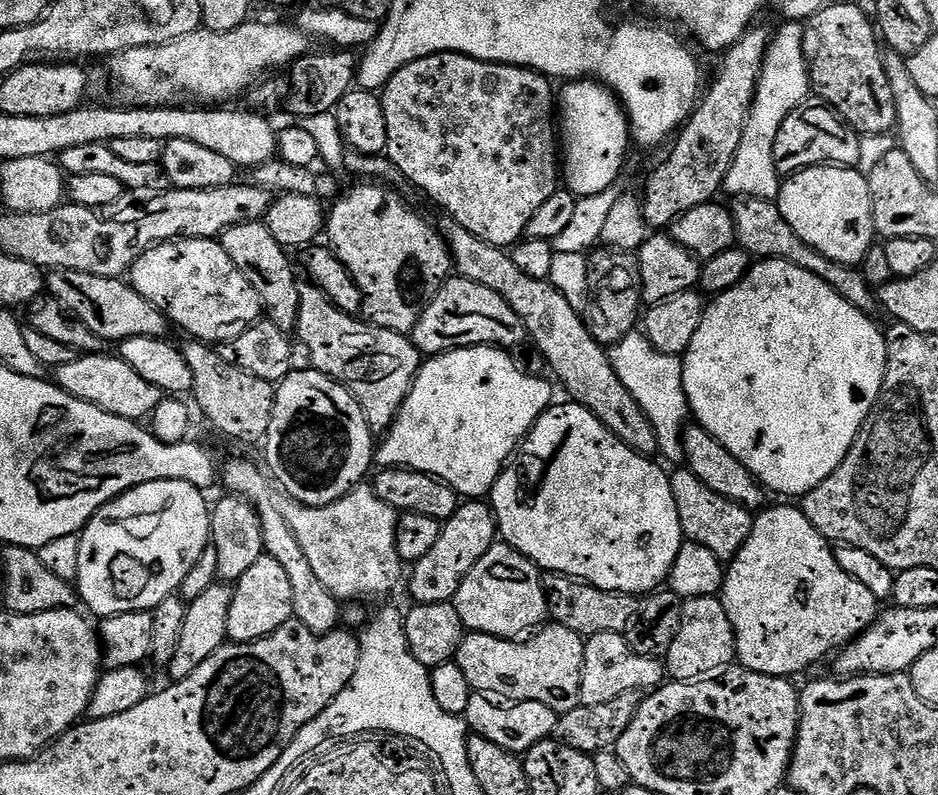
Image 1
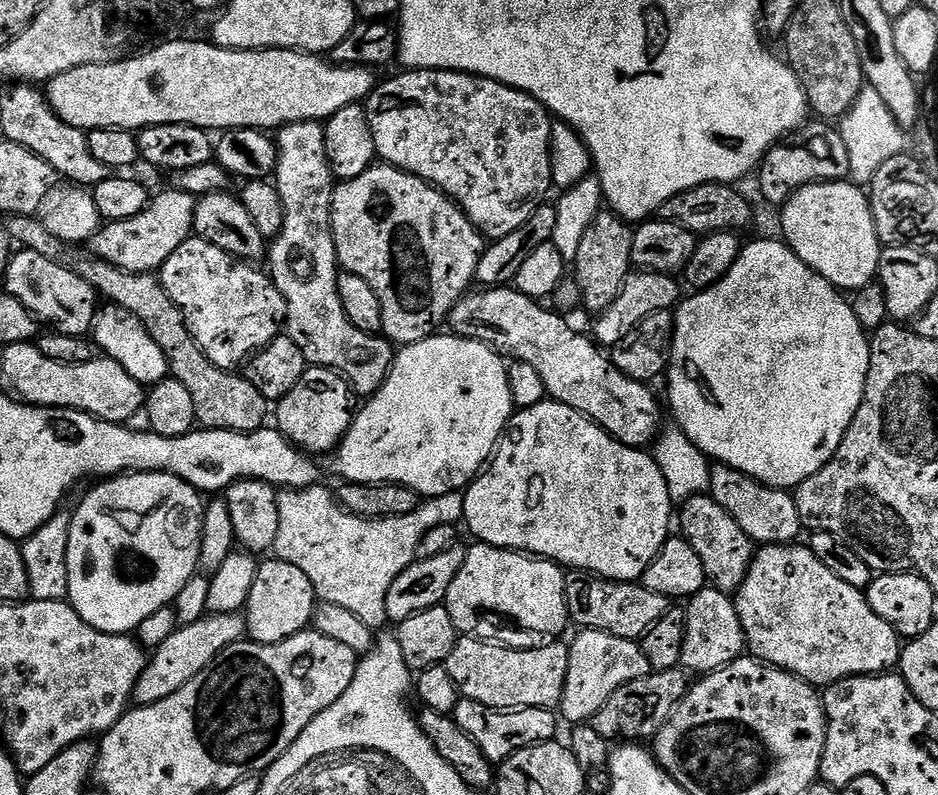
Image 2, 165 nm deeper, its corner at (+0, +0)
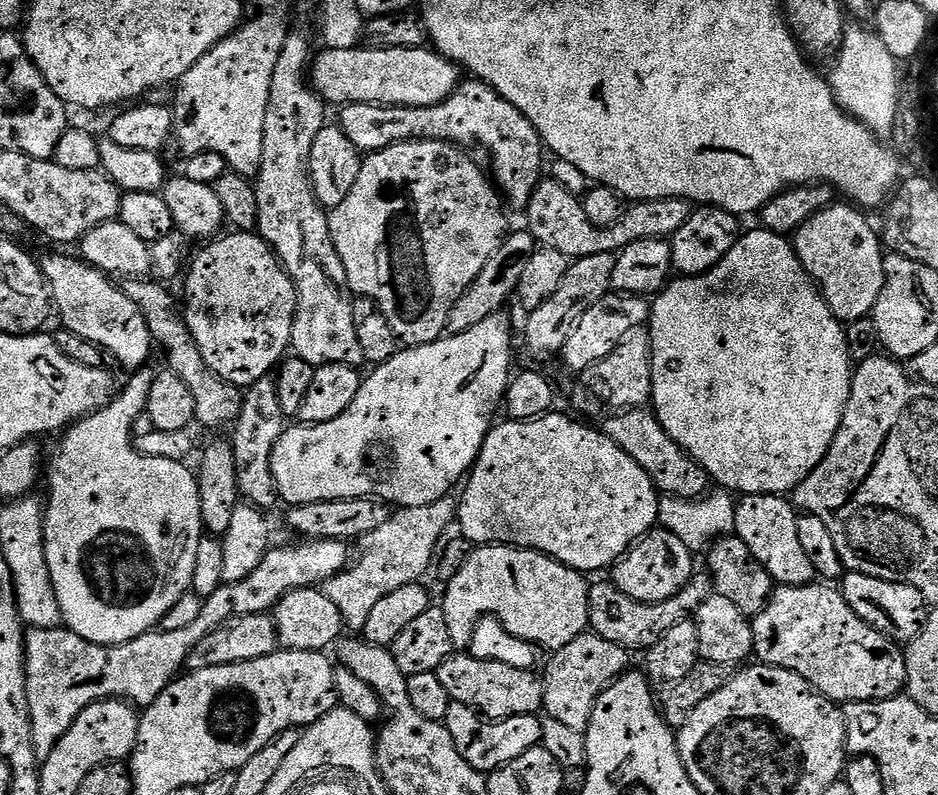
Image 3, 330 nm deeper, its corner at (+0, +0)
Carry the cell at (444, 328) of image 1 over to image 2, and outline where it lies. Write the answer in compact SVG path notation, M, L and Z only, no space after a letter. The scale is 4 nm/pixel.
M514 286L472 290L452 307L452 312L448 315L446 324L447 327L452 327L449 329L455 335L482 342L489 348L496 349L501 356L509 361L521 360L530 366L534 366L534 370L538 370L538 374L542 377L542 382L546 382L548 396L556 403L570 406L581 412L583 416L595 420L599 428L606 429L618 442L622 442L631 448L647 449L655 441L662 428L662 423L660 424L660 404L656 401L655 394L648 389L651 387L643 380L635 380L626 374L622 374L622 370L618 370L610 363L609 357L601 351L595 339L588 337L587 340L582 333L575 332L560 317L563 315L559 311L553 310L551 307L549 307L550 309L544 307L548 306L545 306L541 301L532 300L526 294L519 292Z

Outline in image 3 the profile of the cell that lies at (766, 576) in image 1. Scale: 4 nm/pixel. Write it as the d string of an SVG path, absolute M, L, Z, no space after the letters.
M828 582L779 585L773 591L765 608L752 620L752 633L754 634L754 656L759 663L772 664L775 668L785 668L791 672L796 672L802 678L806 678L806 682L810 682L816 691L821 692L828 700L835 700L841 706L857 704L858 702L870 702L871 700L889 700L892 696L901 695L908 683L904 648L901 645L896 645L899 643L891 635L885 634L881 629L871 628L862 618L858 618L858 614L854 614L854 610L848 605L848 599L845 598L843 591Z

